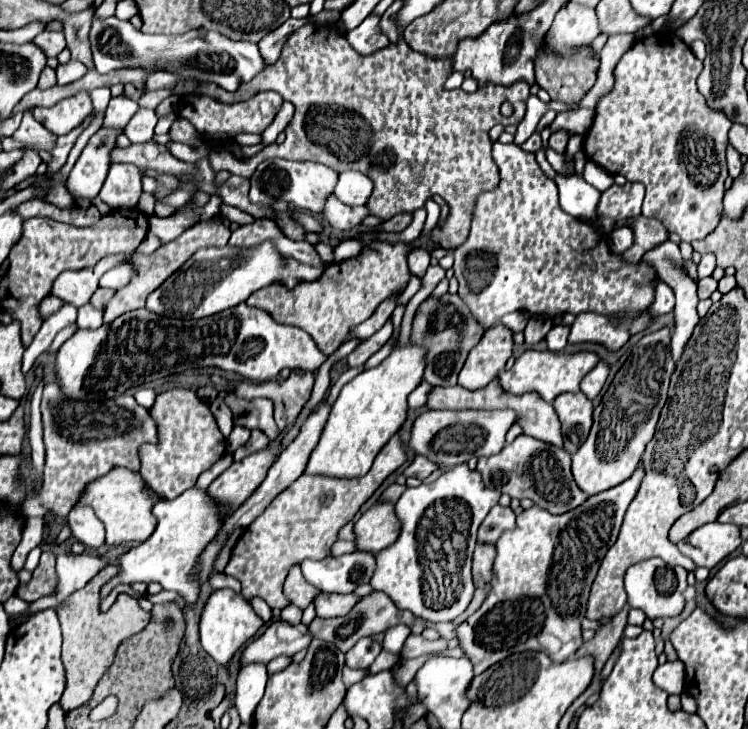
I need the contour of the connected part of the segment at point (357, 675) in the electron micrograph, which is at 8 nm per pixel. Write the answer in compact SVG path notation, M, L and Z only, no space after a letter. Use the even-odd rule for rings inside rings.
M344 668L342 670L342 680L344 680L344 684L350 688L354 682L360 682L364 676L366 676L366 672L368 670L352 670L352 668Z

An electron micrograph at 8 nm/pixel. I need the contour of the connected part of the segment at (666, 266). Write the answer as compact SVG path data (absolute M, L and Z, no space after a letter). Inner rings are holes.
M666 240L666 242L662 242L662 244L654 246L654 248L650 248L650 250L642 256L642 262L652 264L654 270L656 270L656 274L658 274L666 284L670 284L670 288L672 288L674 294L676 294L674 326L672 326L672 354L674 354L674 360L678 362L680 356L682 356L682 352L684 352L684 348L686 348L686 344L688 344L688 340L690 340L690 336L692 336L694 326L696 326L698 320L700 320L700 316L698 316L698 312L696 312L696 306L698 306L696 282L694 282L692 276L688 276L688 272L684 270L684 266L682 266L684 260L682 260L680 248L678 248L678 244L674 244L672 240Z

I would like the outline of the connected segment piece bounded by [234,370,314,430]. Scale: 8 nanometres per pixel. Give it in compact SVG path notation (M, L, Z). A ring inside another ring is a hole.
M294 370L286 380L276 382L262 382L262 384L252 384L252 382L240 382L234 388L236 398L242 400L252 400L258 396L266 396L274 400L274 420L280 430L286 430L288 426L294 424L296 416L300 414L302 406L308 402L310 392L314 386L314 376L304 370Z

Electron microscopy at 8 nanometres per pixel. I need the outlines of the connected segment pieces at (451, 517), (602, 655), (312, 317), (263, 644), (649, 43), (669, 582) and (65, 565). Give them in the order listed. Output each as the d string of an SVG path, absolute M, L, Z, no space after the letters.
M466 462L446 470L432 484L420 484L416 488L406 488L400 500L396 502L396 516L402 524L398 540L386 550L376 554L376 570L370 578L374 590L386 592L400 608L410 610L412 614L430 620L430 622L450 622L466 610L470 604L474 584L470 574L472 552L478 542L478 528L488 516L492 506L498 504L500 494L484 486L478 470L470 470Z
M628 606L616 614L610 622L606 622L600 630L596 630L596 636L588 642L582 644L582 648L576 652L578 658L582 656L592 656L594 658L594 676L598 678L606 660L610 658L612 650L616 648L618 640L622 638L624 626L626 626L626 616L628 616Z
M376 242L372 244L372 252L330 264L316 282L298 282L293 290L282 284L268 284L254 292L246 302L266 310L277 322L294 324L306 330L318 348L330 356L354 326L372 316L384 298L408 284L410 272L406 264L406 250L410 250L410 244Z
M272 622L264 634L252 642L248 642L248 646L242 650L240 654L240 668L244 668L246 664L252 662L260 662L260 664L268 664L270 660L278 658L278 656L294 656L296 652L300 652L302 648L306 648L312 640L312 636L308 634L308 628L304 624L298 624L296 630L300 632L298 638L294 642L282 642L276 636L276 628L284 624L284 622Z
M658 32L638 40L616 64L614 88L598 100L594 124L584 136L588 160L610 174L622 174L630 182L642 182L646 186L642 214L660 220L670 232L676 232L686 242L700 240L718 226L724 180L728 178L724 152L732 122L724 112L710 110L706 98L698 92L696 78L700 72L702 62L692 54L690 46L674 36L674 32Z
M650 558L640 564L634 564L626 570L624 586L628 594L628 604L640 608L650 620L678 616L684 608L684 590L686 590L686 570L682 566L670 566L662 558Z
M62 554L56 558L58 584L56 592L44 596L34 602L28 610L38 612L44 608L55 608L61 601L73 592L82 589L108 562L100 556L88 554Z

